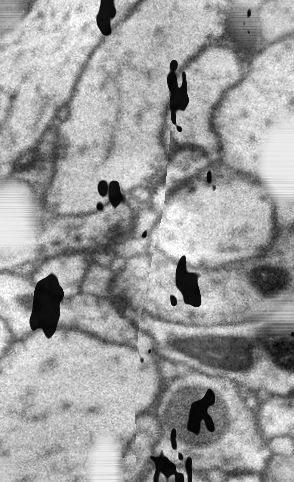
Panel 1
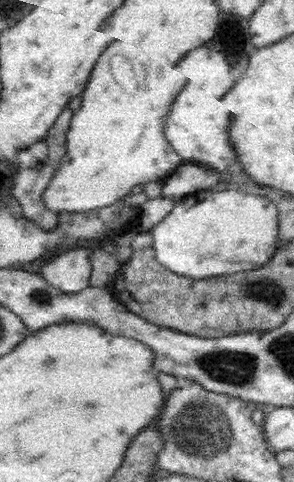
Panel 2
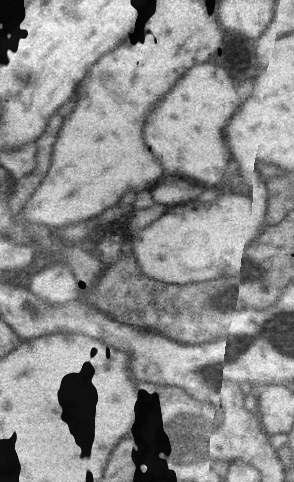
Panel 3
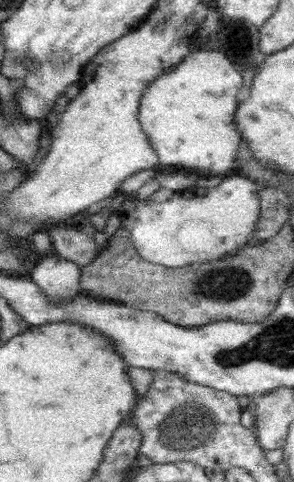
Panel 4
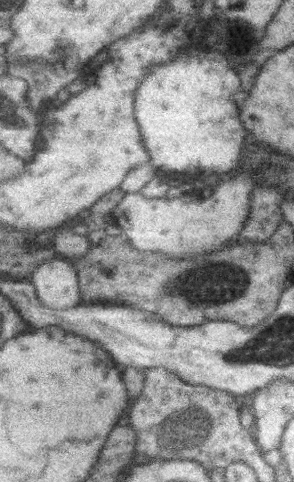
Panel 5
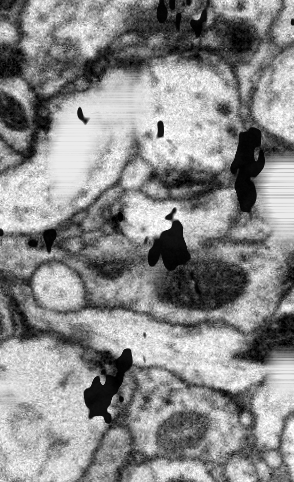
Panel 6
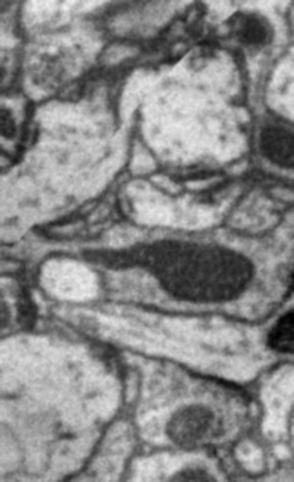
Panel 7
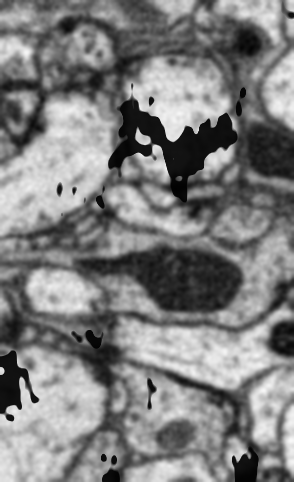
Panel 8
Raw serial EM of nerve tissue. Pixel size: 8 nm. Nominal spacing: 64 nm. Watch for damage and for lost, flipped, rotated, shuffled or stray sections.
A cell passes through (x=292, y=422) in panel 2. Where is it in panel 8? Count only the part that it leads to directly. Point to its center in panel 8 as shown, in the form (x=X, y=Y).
(x=267, y=398)

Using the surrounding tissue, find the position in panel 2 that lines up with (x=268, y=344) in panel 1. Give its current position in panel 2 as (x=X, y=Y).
(x=276, y=358)

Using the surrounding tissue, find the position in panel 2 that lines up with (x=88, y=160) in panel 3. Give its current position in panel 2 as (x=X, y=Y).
(x=100, y=150)

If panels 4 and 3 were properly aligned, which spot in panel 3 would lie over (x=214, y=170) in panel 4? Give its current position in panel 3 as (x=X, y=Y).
(x=211, y=184)

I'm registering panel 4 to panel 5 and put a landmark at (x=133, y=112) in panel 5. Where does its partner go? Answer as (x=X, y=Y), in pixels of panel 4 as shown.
(x=133, y=112)

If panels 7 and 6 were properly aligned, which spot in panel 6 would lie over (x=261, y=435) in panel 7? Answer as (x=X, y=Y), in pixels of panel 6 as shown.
(x=252, y=444)

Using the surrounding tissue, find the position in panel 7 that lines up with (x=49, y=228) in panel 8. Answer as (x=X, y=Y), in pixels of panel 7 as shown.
(x=58, y=219)

